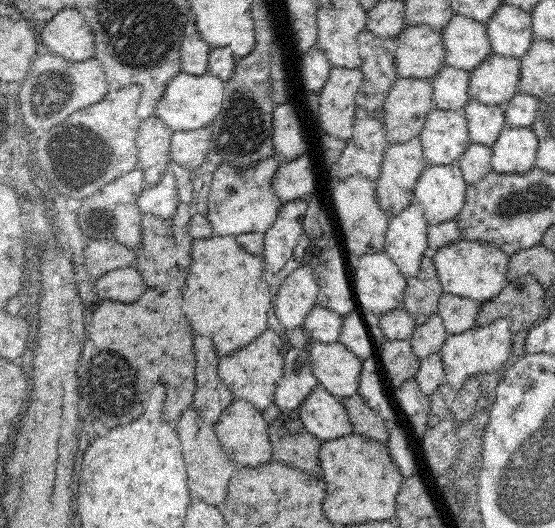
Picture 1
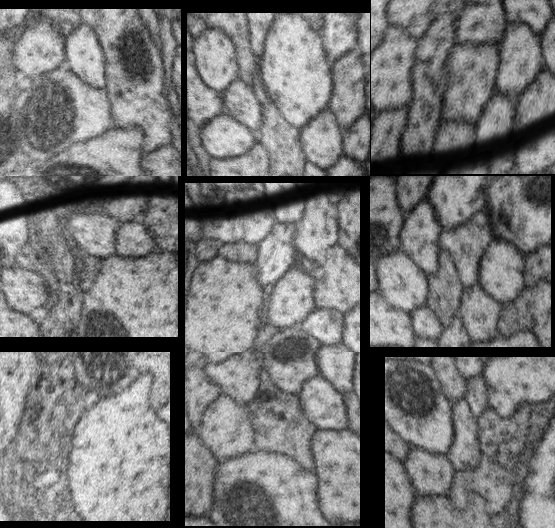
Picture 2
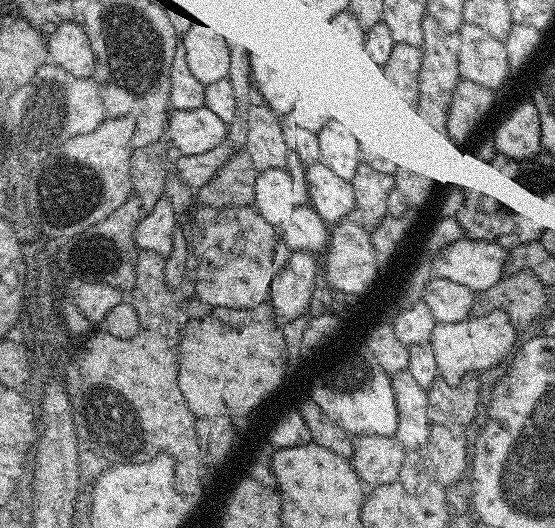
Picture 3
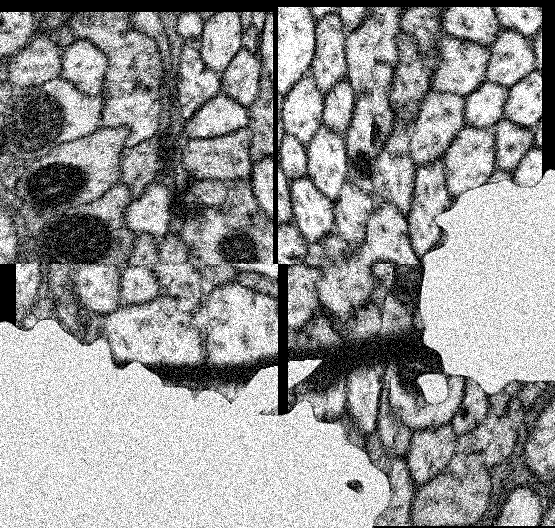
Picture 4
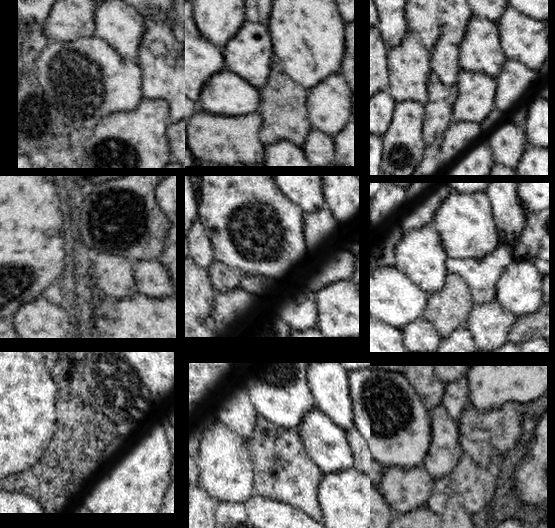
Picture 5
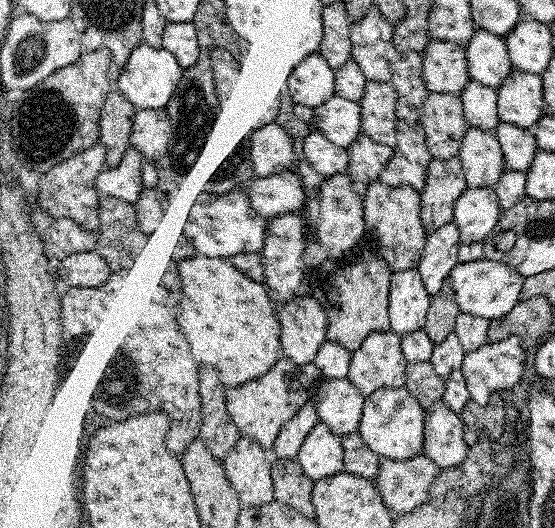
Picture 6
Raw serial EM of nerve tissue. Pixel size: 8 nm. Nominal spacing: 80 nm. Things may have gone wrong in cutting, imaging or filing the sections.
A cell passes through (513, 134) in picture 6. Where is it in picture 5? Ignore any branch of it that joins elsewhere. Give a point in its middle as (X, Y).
(507, 140)

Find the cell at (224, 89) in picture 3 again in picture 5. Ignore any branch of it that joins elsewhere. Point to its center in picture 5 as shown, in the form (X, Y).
(250, 56)

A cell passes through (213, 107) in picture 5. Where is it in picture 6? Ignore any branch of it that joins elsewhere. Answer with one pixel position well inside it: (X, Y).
(150, 75)

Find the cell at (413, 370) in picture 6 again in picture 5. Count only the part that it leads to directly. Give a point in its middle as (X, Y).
(422, 375)

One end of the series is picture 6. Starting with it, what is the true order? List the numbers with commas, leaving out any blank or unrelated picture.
6, 1, 3, 2, 4, 5

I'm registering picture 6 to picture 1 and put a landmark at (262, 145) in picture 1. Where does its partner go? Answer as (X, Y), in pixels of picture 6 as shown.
(243, 167)

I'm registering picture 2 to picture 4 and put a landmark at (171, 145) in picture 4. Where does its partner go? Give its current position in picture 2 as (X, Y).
(202, 161)

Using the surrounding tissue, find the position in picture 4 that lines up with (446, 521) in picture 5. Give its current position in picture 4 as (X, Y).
(470, 482)

